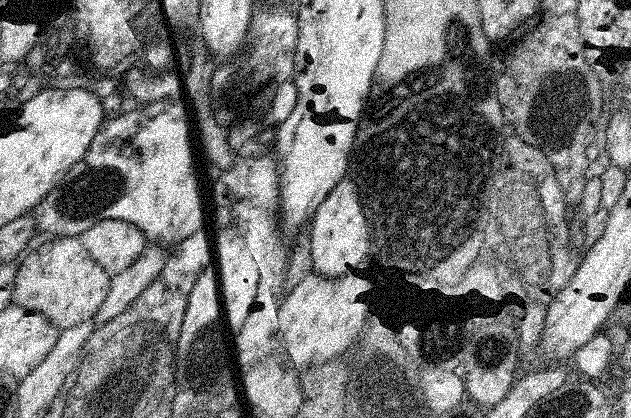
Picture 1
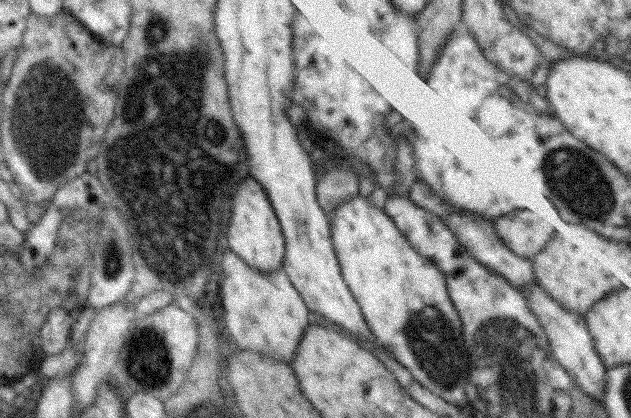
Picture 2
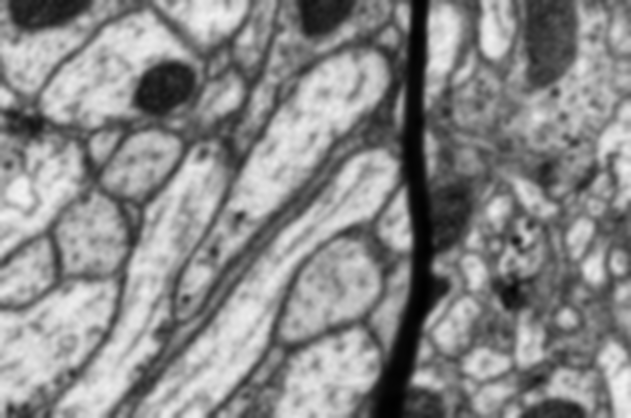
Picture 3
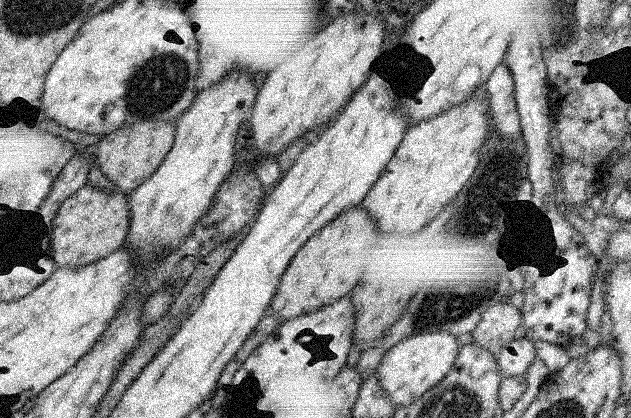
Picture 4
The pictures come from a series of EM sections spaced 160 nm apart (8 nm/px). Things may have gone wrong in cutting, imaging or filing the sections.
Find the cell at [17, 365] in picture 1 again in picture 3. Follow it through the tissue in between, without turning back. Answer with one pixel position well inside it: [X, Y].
[33, 270]

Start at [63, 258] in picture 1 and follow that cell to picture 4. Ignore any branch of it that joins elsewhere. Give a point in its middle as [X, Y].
[91, 224]

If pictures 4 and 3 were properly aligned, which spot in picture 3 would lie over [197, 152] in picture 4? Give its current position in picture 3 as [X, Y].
[215, 153]

